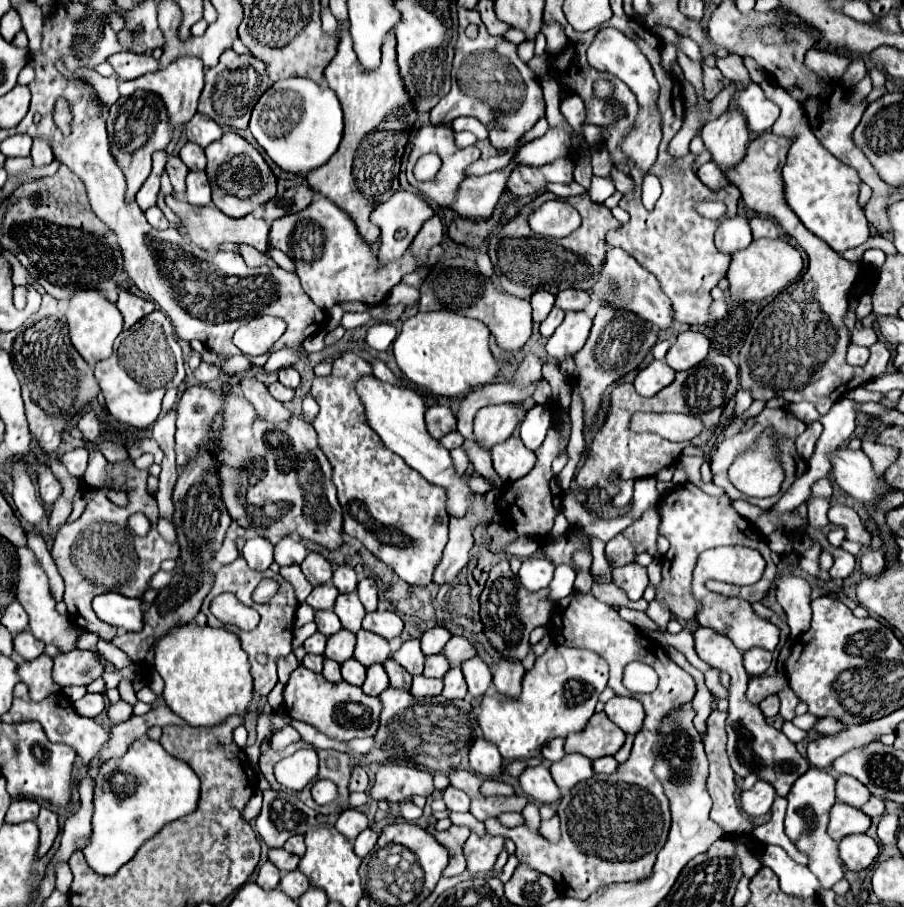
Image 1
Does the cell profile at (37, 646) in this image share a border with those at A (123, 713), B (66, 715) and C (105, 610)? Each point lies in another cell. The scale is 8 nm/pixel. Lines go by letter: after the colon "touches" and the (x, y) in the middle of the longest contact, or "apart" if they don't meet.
A: apart
B: apart
C: apart

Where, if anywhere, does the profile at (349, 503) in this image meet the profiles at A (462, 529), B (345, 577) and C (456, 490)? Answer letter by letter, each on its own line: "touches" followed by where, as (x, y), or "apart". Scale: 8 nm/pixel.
A: touches (443, 549)
B: apart
C: touches (393, 451)

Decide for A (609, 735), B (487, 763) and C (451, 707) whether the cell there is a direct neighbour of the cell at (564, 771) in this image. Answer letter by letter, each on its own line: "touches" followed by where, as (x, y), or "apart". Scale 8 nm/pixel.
A: touches (581, 754)
B: apart
C: apart

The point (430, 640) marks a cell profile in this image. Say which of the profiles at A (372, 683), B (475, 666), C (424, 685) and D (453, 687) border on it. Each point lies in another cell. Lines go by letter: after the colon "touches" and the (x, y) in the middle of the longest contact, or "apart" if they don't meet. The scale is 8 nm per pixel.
A: apart
B: apart
C: apart
D: apart

